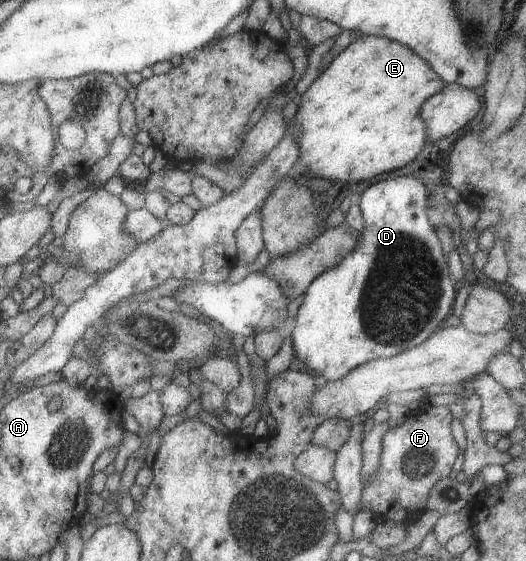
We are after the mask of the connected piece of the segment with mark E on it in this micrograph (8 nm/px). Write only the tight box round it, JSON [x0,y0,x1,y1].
[289,35,445,182]

